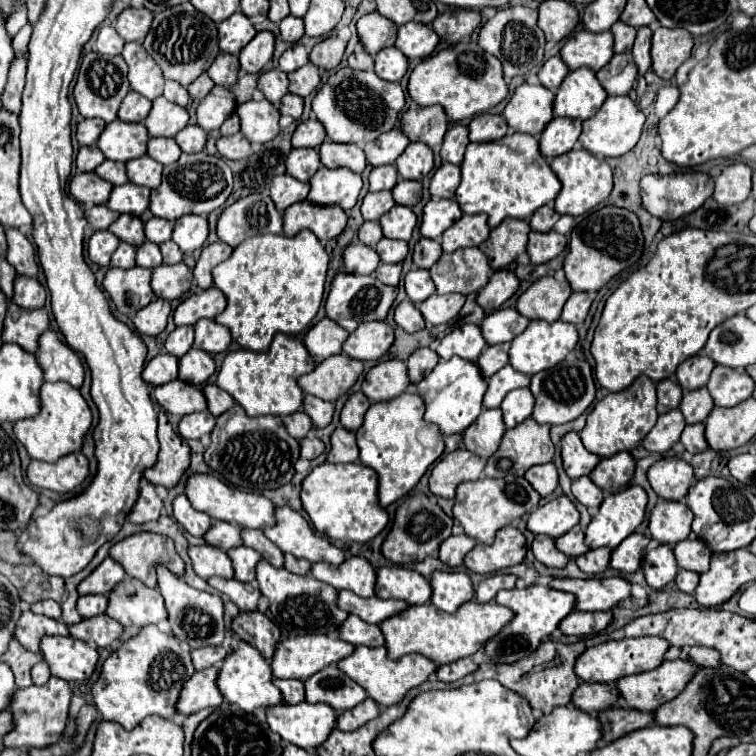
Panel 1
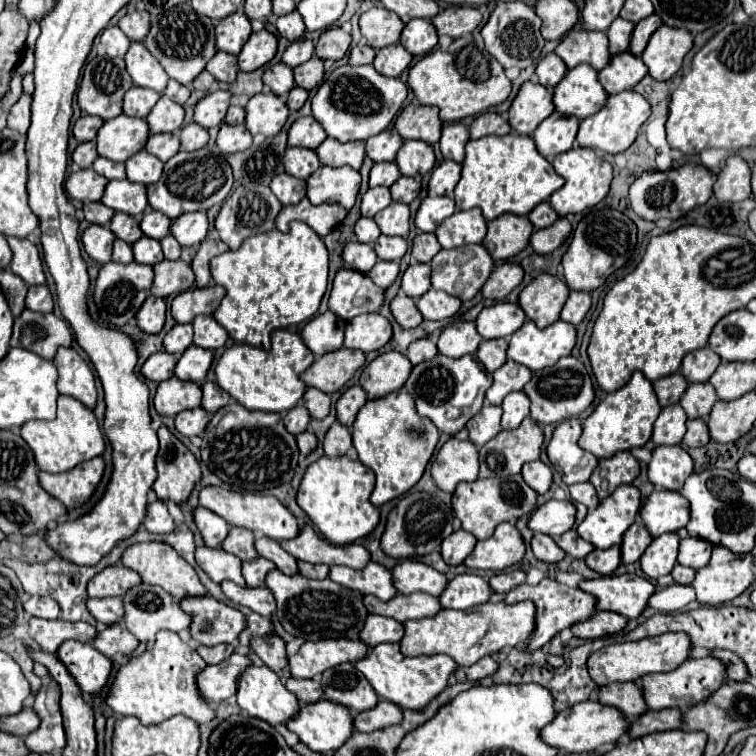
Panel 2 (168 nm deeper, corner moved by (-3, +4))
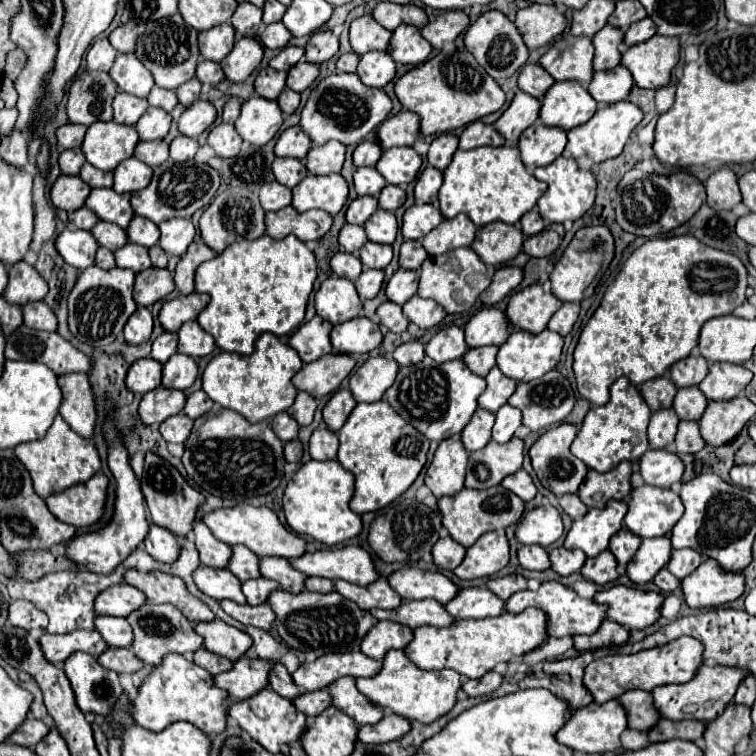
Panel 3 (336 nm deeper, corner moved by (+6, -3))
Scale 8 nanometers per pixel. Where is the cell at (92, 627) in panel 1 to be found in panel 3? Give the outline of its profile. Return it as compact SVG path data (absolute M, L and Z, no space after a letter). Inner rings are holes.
M108 648L108 652L104 652L104 654L98 658L98 662L100 662L104 668L114 670L116 674L122 674L122 672L134 674L134 672L138 672L138 670L144 668L144 662L140 662L130 648L114 648L114 650Z

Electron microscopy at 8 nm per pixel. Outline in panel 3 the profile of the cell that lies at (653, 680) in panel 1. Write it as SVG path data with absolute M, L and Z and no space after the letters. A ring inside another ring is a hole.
M700 666L698 674L686 682L686 684L666 684L652 692L654 704L662 710L662 716L668 720L702 720L710 722L724 712L724 708L730 704L730 700L736 694L738 684L748 676L750 672L744 668L730 668L730 666Z

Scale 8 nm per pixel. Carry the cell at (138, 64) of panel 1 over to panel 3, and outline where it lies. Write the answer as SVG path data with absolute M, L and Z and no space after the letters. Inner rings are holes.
M118 54L108 74L122 92L138 98L146 98L154 86L152 74L144 68L144 64L140 64L140 60L136 60L134 54Z

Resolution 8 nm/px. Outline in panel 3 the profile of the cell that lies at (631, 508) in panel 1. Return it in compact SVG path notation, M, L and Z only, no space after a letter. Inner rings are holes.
M612 500L602 510L588 510L582 518L574 520L566 540L566 550L580 548L588 558L598 556L608 548L610 538L622 528L626 516L626 502Z

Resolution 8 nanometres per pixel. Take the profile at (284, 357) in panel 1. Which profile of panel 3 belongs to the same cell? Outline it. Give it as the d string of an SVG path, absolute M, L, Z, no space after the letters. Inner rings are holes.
M262 334L250 356L218 352L202 374L202 390L222 408L236 410L248 422L260 422L286 412L292 406L296 398L296 388L292 384L294 368L302 368L294 348L282 343L274 334Z

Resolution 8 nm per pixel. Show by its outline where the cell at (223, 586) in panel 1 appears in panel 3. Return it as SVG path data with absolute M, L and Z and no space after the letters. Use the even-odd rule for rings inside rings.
M222 600L222 610L232 616L234 620L242 622L244 626L256 626L262 630L270 630L272 622L274 622L274 612L268 604L260 604L260 606L250 606L250 604L236 604L232 600Z

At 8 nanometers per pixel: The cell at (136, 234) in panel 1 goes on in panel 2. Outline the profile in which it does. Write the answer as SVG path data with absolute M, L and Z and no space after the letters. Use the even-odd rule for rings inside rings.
M115 213L109 229L127 243L135 243L143 235L143 231L139 229L139 221L127 213Z

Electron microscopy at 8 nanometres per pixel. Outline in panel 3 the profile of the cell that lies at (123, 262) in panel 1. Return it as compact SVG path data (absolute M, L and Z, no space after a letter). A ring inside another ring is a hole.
M98 248L96 252L96 262L94 262L98 268L104 268L104 270L110 270L116 266L114 262L114 254L108 250L108 248Z

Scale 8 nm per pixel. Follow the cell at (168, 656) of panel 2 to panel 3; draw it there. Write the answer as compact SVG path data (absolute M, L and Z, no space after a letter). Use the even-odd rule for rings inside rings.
M168 654L164 658L164 664L156 666L140 686L132 706L132 718L136 724L152 732L162 732L166 726L186 720L196 728L200 728L202 732L206 732L208 736L212 732L216 736L226 728L228 716L226 702L228 692L214 684L214 676L208 670L196 666L194 662L188 662L184 656Z

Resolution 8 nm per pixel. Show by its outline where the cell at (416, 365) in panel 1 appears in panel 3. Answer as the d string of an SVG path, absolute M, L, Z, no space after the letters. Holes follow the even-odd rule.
M410 340L410 342L404 342L400 344L396 350L394 350L394 360L400 364L400 366L408 366L408 364L416 364L424 358L424 346L418 342L418 340Z

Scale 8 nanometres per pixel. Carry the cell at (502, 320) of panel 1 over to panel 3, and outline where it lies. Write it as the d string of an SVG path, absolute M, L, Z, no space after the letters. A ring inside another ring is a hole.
M482 308L480 312L476 312L466 328L466 344L470 348L478 348L478 346L502 346L508 336L514 332L514 326L508 322L506 314L498 308Z

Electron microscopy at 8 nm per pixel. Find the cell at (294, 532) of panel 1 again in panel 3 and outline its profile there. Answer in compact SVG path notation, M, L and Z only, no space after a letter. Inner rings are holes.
M360 546L306 552L304 556L290 560L290 564L306 576L346 580L358 586L368 586L378 578L372 556Z

